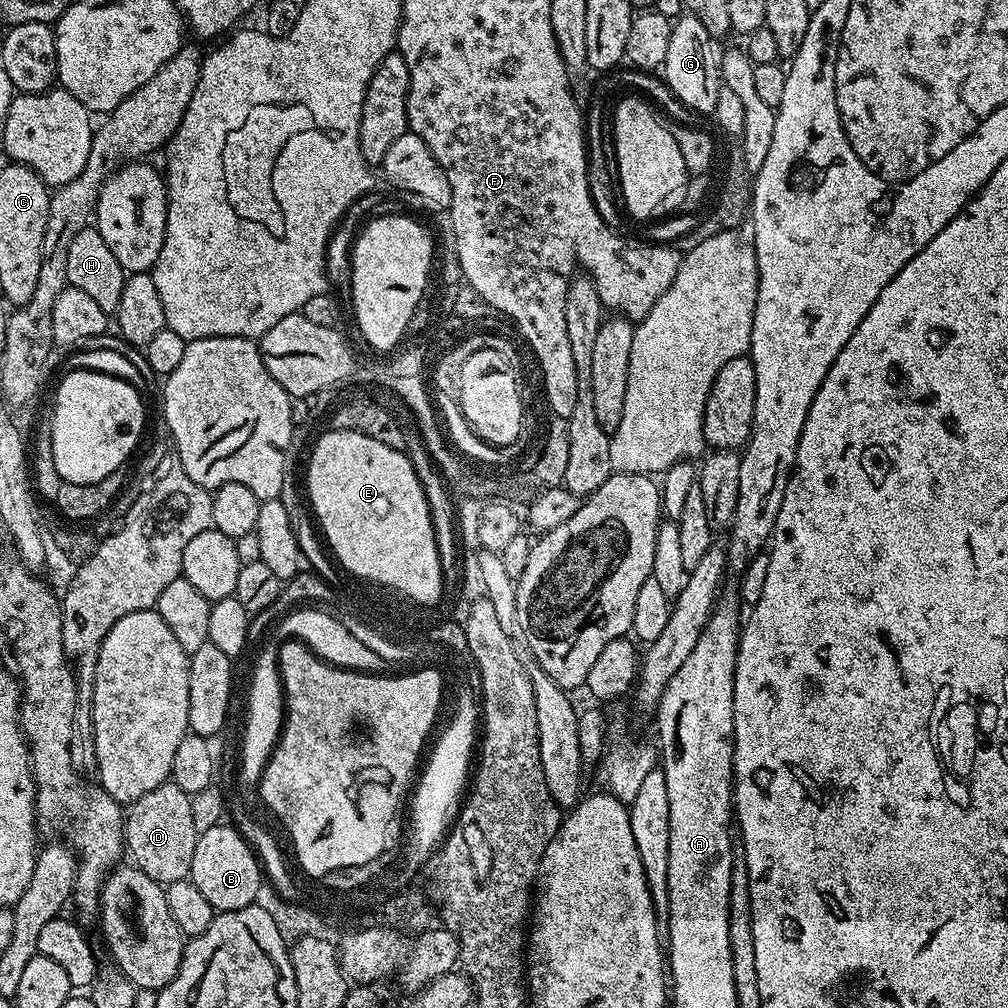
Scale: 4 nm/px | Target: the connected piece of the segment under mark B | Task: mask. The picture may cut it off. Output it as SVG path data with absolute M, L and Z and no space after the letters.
M221 822L197 835L190 879L217 913L242 910L257 903L260 878L262 882L261 862L237 827Z

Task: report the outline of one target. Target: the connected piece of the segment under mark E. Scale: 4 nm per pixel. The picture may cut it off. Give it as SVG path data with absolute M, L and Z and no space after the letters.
M331 430L325 432L325 436L313 446L312 457L308 460L308 488L306 487L306 496L310 501L310 508L314 513L315 523L322 533L331 555L338 561L339 567L344 567L353 577L359 573L364 573L364 576L384 581L386 586L402 588L404 592L410 594L413 605L438 603L440 595L446 591L446 585L440 559L438 558L438 542L434 538L434 522L431 521L430 506L426 502L426 494L422 490L422 482L418 482L418 474L414 474L414 466L410 466L410 462L404 452L399 452L390 446L386 446L386 442L382 442L378 438L370 438L366 434L358 434L357 432L334 432Z

